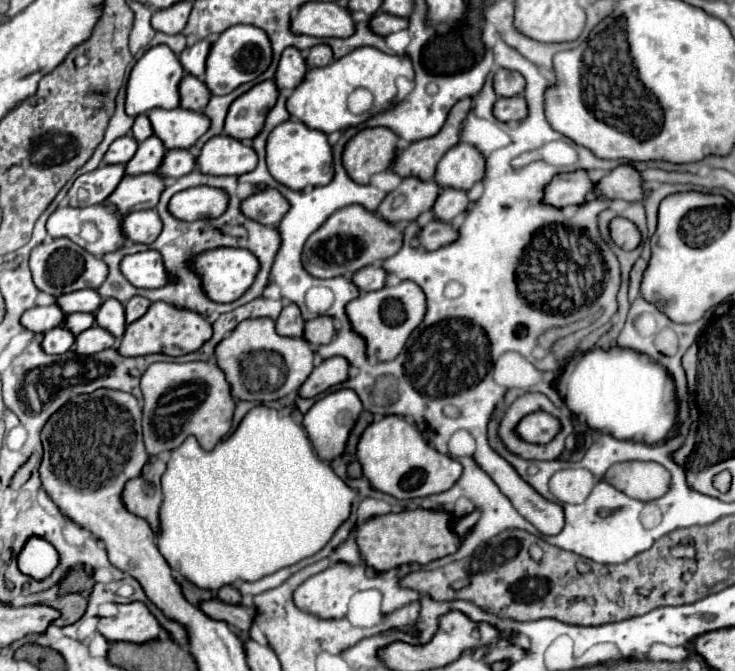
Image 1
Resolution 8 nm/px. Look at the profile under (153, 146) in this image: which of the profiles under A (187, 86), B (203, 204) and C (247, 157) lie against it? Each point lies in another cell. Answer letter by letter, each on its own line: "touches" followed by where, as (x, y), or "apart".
A: apart
B: apart
C: apart

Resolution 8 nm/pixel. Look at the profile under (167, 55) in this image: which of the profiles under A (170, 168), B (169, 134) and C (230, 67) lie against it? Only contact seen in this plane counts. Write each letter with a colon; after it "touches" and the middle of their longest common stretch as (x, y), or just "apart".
A: apart
B: touches (162, 108)
C: apart

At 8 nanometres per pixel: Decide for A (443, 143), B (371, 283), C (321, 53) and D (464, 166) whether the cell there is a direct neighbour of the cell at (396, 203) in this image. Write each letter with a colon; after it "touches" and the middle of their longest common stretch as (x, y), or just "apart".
A: touches (418, 178)
B: apart
C: apart
D: touches (437, 183)

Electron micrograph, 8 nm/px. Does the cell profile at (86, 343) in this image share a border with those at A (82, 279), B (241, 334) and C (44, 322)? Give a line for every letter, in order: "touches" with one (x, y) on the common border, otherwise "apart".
A: apart
B: apart
C: apart

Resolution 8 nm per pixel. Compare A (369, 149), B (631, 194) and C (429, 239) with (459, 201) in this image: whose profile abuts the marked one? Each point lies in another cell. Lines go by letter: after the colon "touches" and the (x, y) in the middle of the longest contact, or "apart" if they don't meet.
A: apart
B: apart
C: touches (441, 220)

